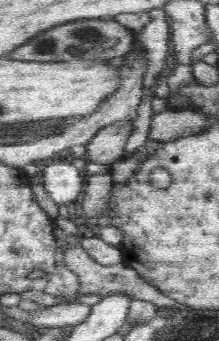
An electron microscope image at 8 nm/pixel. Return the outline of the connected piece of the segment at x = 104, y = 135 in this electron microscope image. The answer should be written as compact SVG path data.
M116 121L100 129L85 145L85 160L103 165L124 158L125 143L132 131L129 121Z

